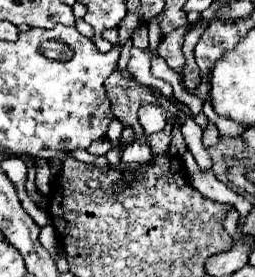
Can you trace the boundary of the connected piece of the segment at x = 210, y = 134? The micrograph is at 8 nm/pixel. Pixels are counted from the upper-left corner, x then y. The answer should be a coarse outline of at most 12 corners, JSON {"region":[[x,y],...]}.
{"region":[[208,120],[202,138],[206,149],[220,140],[215,123]]}

